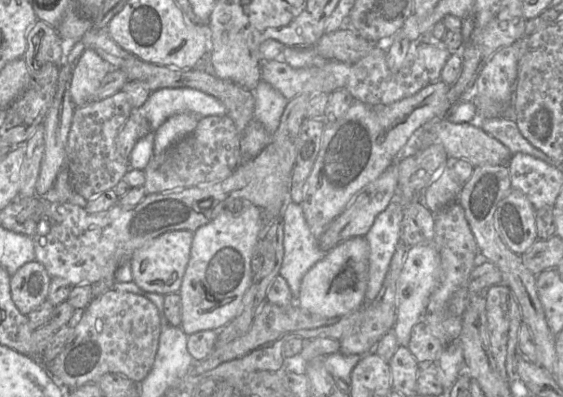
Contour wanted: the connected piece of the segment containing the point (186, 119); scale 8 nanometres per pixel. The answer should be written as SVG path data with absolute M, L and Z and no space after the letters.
M179 113L168 118L156 131L154 154L158 155L191 134L200 116L192 113Z

